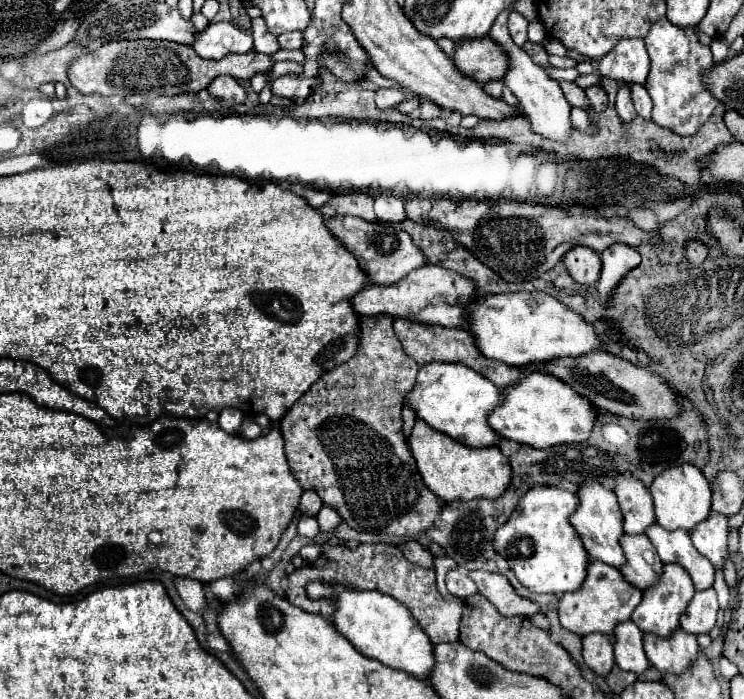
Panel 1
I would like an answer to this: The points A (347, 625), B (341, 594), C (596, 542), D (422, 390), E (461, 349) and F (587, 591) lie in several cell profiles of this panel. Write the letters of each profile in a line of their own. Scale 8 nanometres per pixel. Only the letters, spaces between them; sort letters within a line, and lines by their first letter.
A B
C
D
E
F

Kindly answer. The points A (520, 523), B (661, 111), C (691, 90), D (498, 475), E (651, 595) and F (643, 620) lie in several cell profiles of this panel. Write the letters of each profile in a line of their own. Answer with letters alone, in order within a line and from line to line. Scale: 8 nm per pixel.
A
B C
D
E F

